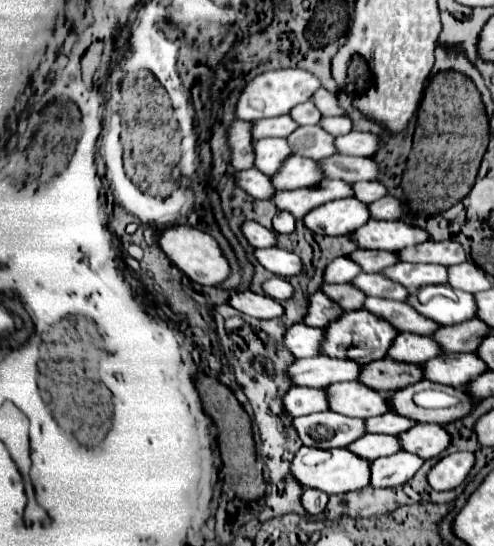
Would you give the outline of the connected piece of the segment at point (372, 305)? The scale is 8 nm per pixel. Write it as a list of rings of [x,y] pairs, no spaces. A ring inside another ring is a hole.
[[[368,297],[364,301],[364,307],[374,315],[390,321],[400,333],[410,331],[420,335],[432,335],[440,327],[436,321],[422,317],[422,313],[418,313],[416,309],[410,309],[406,301],[386,301],[382,297]]]

